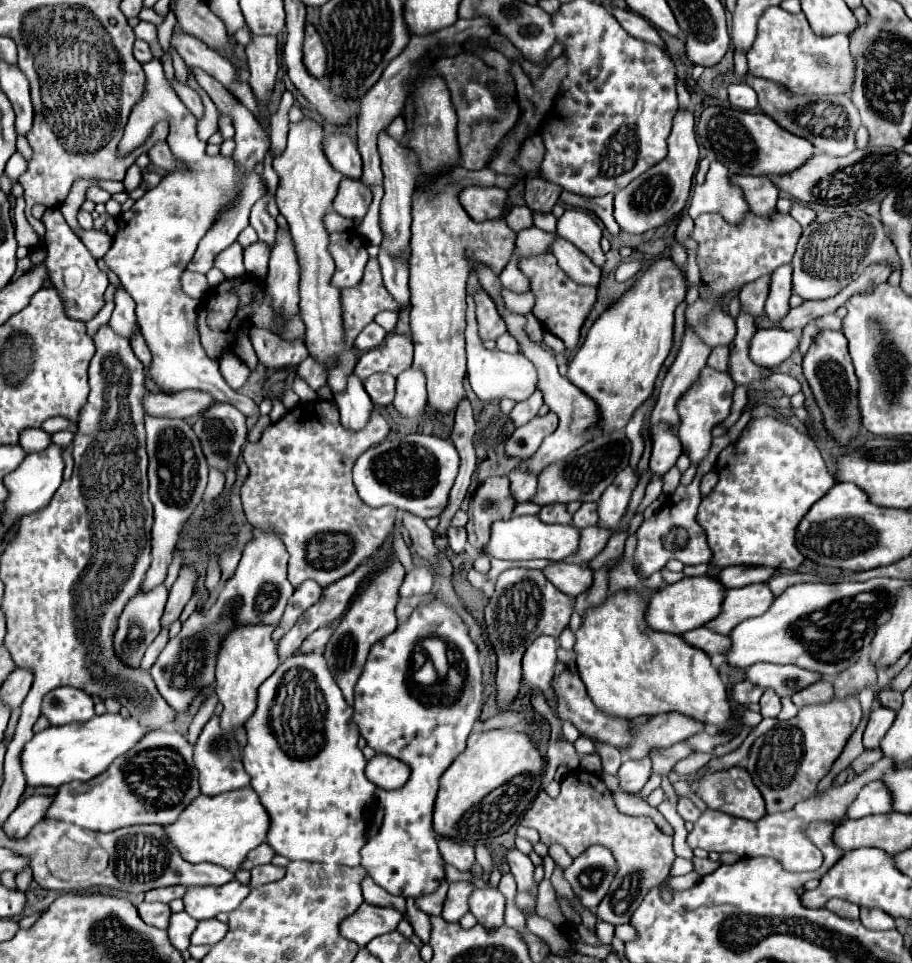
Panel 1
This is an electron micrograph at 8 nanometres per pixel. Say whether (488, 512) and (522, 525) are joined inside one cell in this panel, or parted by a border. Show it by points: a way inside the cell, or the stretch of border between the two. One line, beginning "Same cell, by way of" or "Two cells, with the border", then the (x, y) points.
Two cells, with the border (484, 553), (485, 544), (487, 544), (488, 539), (490, 539), (491, 526), (496, 521), (508, 520), (513, 516)

